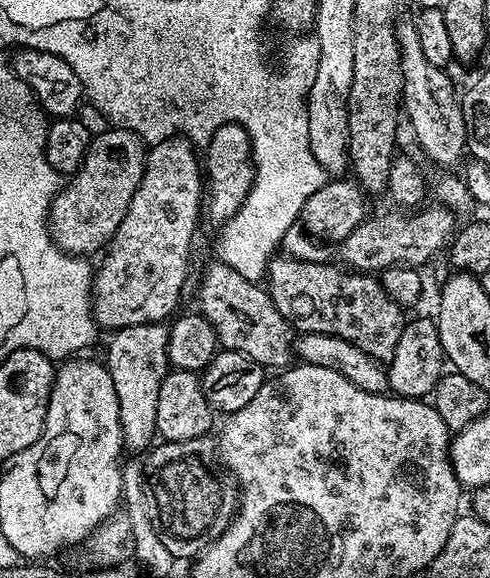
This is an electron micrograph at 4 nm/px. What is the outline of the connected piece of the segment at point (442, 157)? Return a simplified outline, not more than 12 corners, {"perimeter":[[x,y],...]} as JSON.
{"perimeter":[[412,22],[396,26],[406,120],[443,167],[467,153],[462,104]]}

